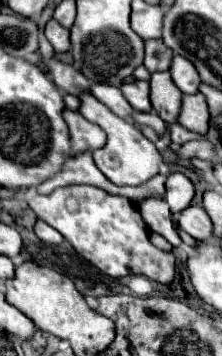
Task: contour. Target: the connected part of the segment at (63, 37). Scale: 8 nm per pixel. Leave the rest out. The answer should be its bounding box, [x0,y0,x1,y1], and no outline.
[46,19,70,53]

